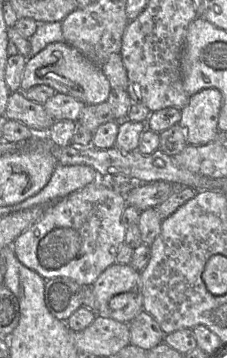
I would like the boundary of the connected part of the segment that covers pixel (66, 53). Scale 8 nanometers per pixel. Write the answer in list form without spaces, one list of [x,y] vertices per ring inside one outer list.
[[[65,41],[50,43],[35,56],[27,57],[19,91],[25,92],[40,84],[48,85],[57,93],[72,96],[86,105],[107,101],[111,91],[110,83],[101,66],[88,60]]]

